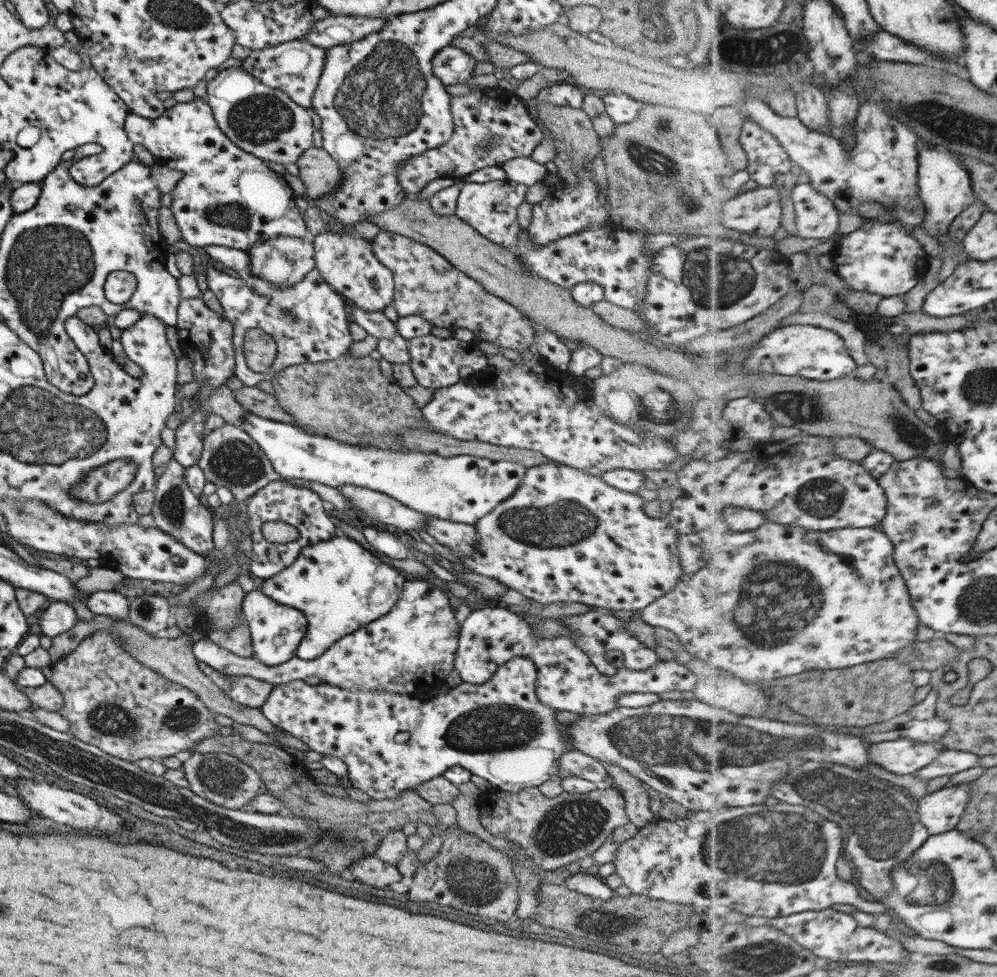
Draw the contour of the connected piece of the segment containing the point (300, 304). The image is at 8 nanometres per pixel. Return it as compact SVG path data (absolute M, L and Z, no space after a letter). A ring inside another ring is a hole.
M212 264L203 269L208 289L217 296L225 318L234 326L233 347L236 375L246 387L255 387L262 380L272 380L275 372L304 363L320 363L340 358L351 346L350 314L347 300L338 294L321 276L318 269L311 270L302 282L278 288L258 277L236 278L218 271ZM258 328L268 333L277 346L277 355L269 372L254 372L248 368L243 351L244 335Z

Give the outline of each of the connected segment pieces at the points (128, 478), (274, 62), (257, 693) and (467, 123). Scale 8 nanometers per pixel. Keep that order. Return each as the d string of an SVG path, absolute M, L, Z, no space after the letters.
M118 459L94 467L73 486L71 496L83 502L106 502L122 492L137 475L137 464L132 459Z
M292 40L261 50L254 50L244 60L244 71L254 76L260 83L272 89L278 89L290 97L299 106L310 108L314 92L326 64L328 50L314 46L304 40Z
M197 662L199 670L204 673L212 682L218 686L226 696L229 696L234 702L244 706L256 708L261 707L267 696L272 692L276 684L256 680L251 676L236 676L235 680L229 680L228 676L220 674L214 668Z
M470 84L470 93L451 97L450 110L454 122L452 138L442 146L436 146L407 158L398 169L400 188L407 195L418 195L429 182L439 178L464 178L487 166L502 166L516 157L528 157L542 142L543 132L530 117L526 102L501 87L478 88Z

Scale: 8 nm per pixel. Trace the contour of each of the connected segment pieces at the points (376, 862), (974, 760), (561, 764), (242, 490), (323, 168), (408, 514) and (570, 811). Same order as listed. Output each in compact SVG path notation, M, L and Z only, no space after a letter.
M374 853L355 860L350 871L364 886L375 886L376 888L386 888L392 882L398 882L402 878L396 865L380 860Z
M948 749L932 762L932 764L920 769L916 774L927 780L940 778L940 776L954 776L954 774L960 774L964 770L970 770L970 768L979 766L981 757L972 752Z
M571 748L571 750L562 753L562 756L558 759L556 778L560 780L569 776L580 777L596 783L600 780L606 780L608 774L606 766L597 758Z
M228 422L222 427L217 427L204 438L201 457L197 465L204 471L207 482L212 482L218 487L225 486L235 494L233 506L256 494L267 484L284 479L274 470L268 457L260 453L260 448L252 437L244 432L242 427Z
M322 147L308 148L296 164L300 169L298 176L303 181L309 201L336 192L342 184L338 163Z
M353 484L339 486L339 491L349 498L351 506L361 510L371 519L376 518L381 525L396 530L411 531L426 530L426 524L432 520L432 516L416 512L405 504L398 502L387 494Z
M539 787L518 792L502 790L492 794L488 808L491 824L486 820L485 828L515 842L538 866L549 871L563 872L572 862L593 855L615 828L629 823L624 798L616 787L586 794L563 792L552 799L546 798Z

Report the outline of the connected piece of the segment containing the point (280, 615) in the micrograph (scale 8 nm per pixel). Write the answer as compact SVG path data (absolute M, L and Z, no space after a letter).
M261 590L246 594L242 601L243 616L248 623L253 642L253 657L265 666L275 666L296 657L297 648L307 631L307 618L297 608L286 607L271 600Z

